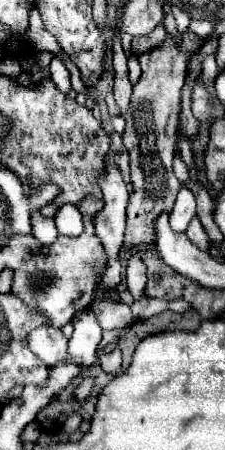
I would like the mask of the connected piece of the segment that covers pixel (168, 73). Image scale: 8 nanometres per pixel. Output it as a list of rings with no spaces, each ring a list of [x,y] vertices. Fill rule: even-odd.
[[[184,31],[180,33],[180,43],[176,43],[172,35],[166,35],[166,41],[160,47],[154,47],[152,51],[138,55],[142,75],[132,91],[124,131],[124,145],[130,155],[132,177],[132,193],[126,209],[126,239],[144,239],[144,233],[150,233],[150,223],[154,221],[154,217],[172,211],[176,195],[182,187],[182,183],[176,179],[172,171],[172,161],[176,155],[180,95],[188,59],[200,49],[200,45],[202,37],[198,37],[192,31]],[[166,127],[172,127],[172,137],[166,133]]]

